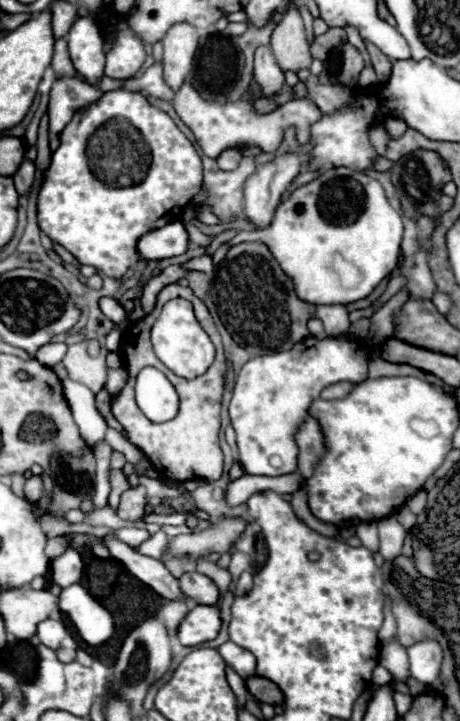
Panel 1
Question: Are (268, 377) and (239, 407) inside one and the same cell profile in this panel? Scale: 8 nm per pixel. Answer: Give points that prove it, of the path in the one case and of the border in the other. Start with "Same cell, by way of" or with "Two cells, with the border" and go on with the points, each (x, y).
Same cell, by way of (253, 391)

